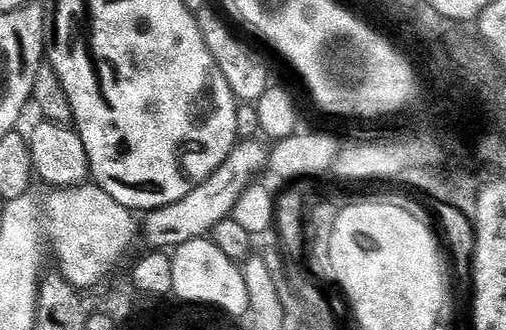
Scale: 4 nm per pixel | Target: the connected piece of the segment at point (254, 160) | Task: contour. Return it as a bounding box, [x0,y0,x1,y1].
[143,138,267,249]

